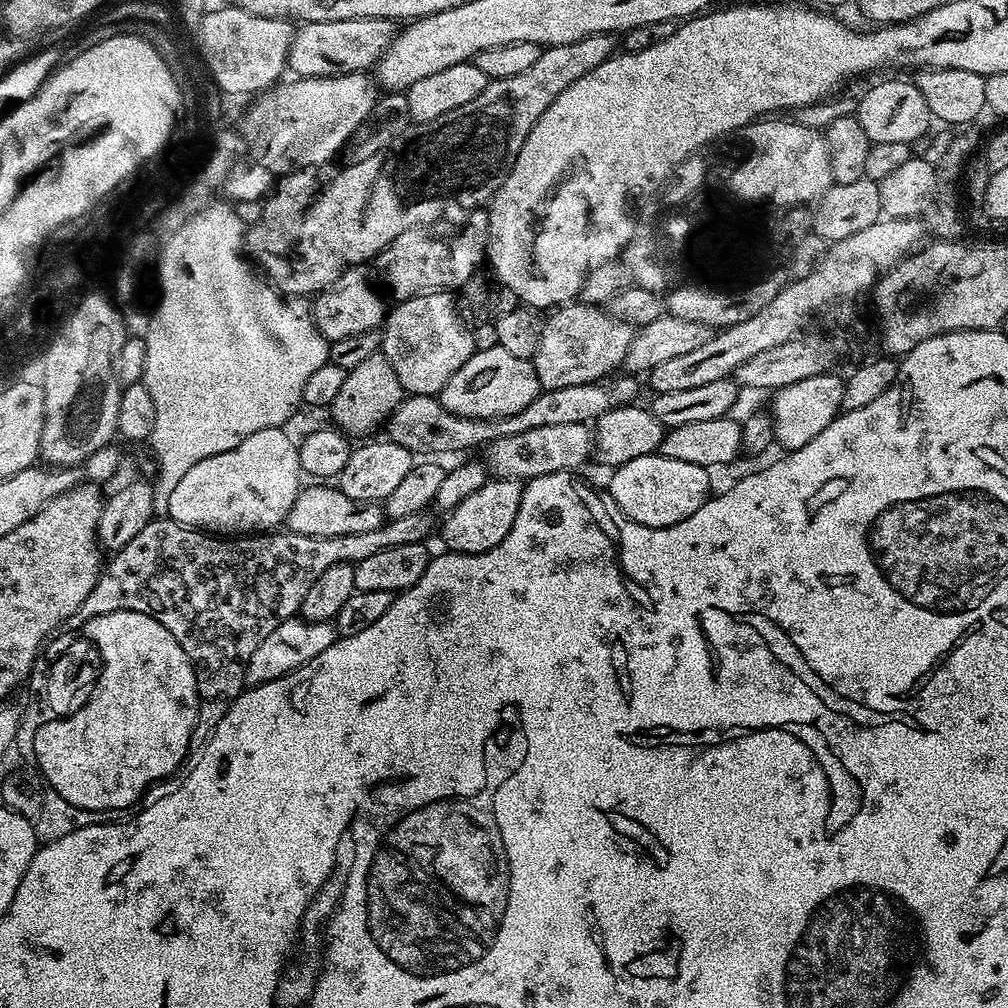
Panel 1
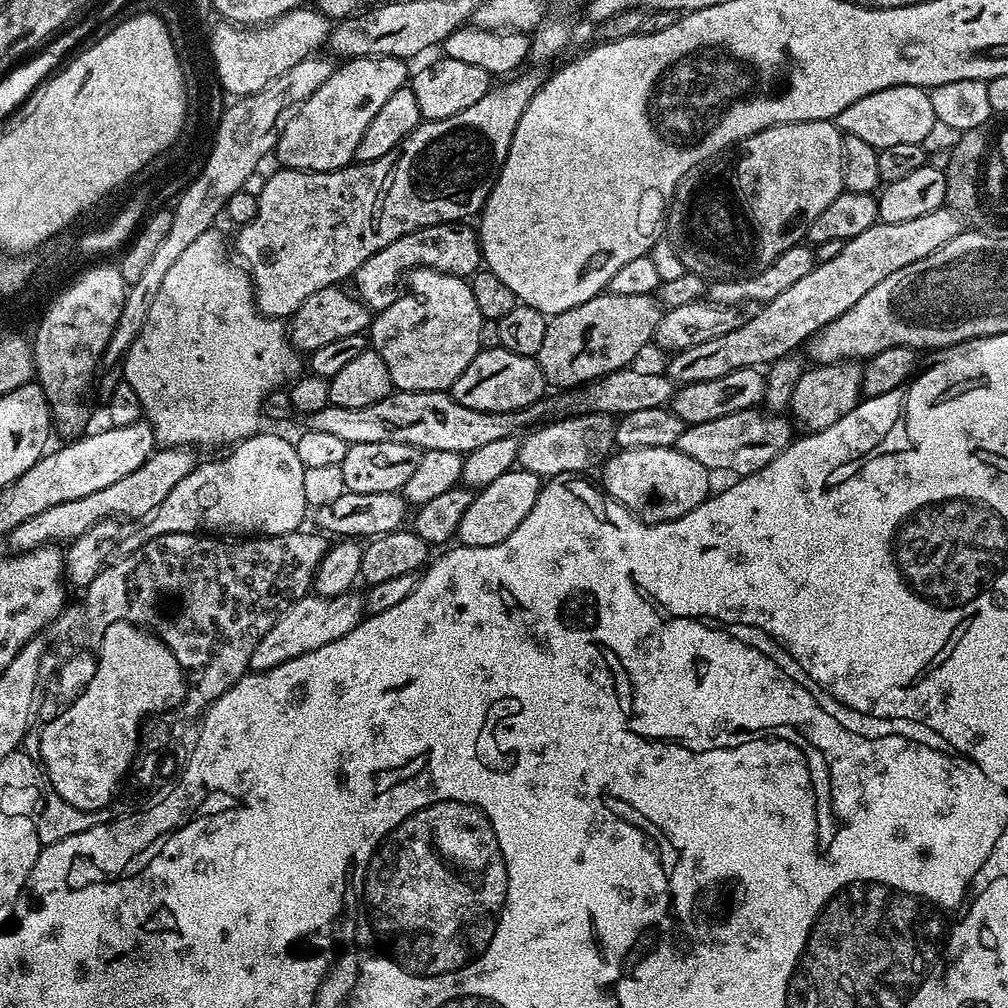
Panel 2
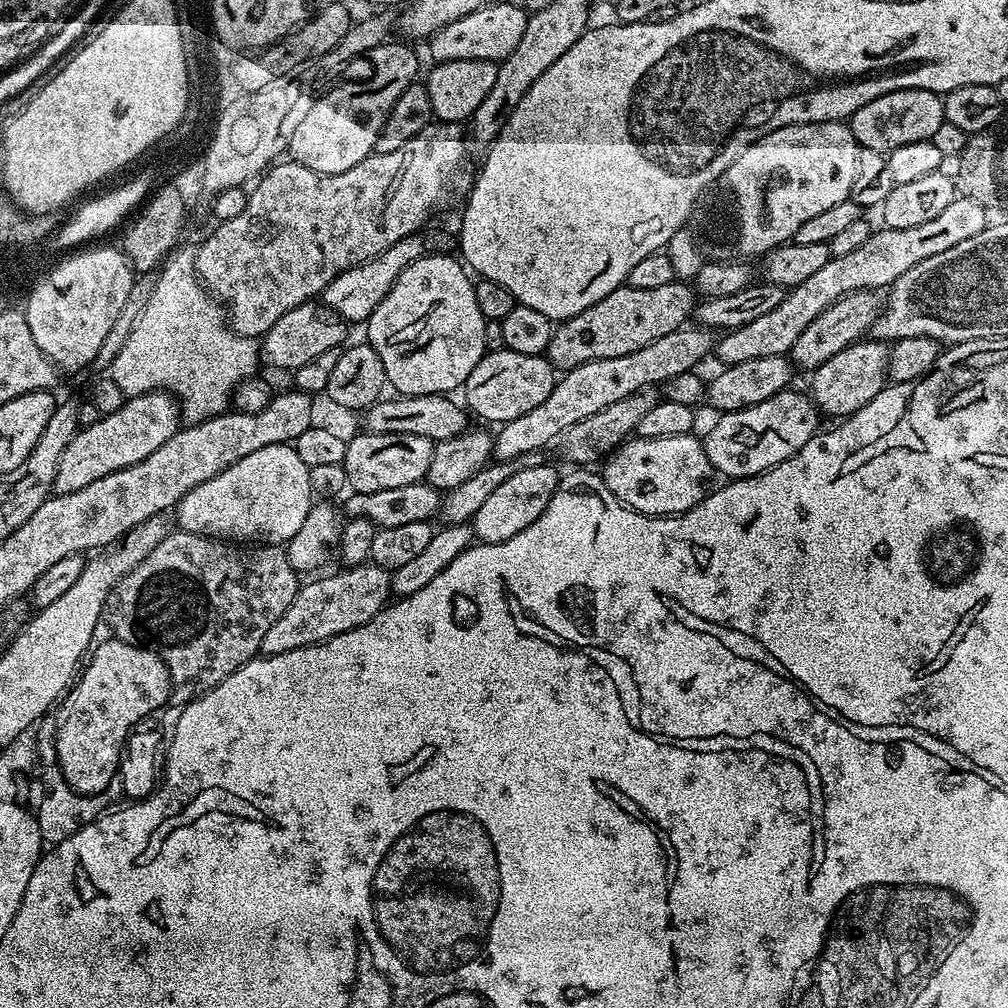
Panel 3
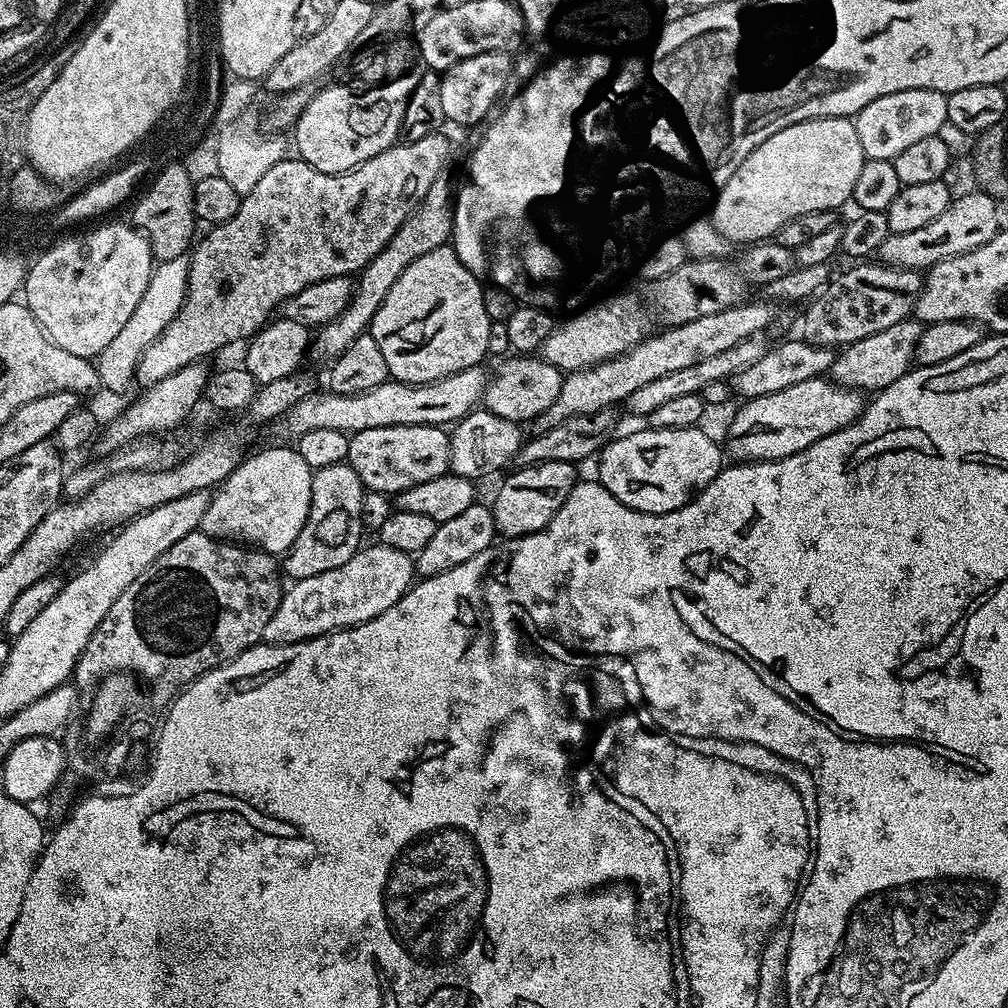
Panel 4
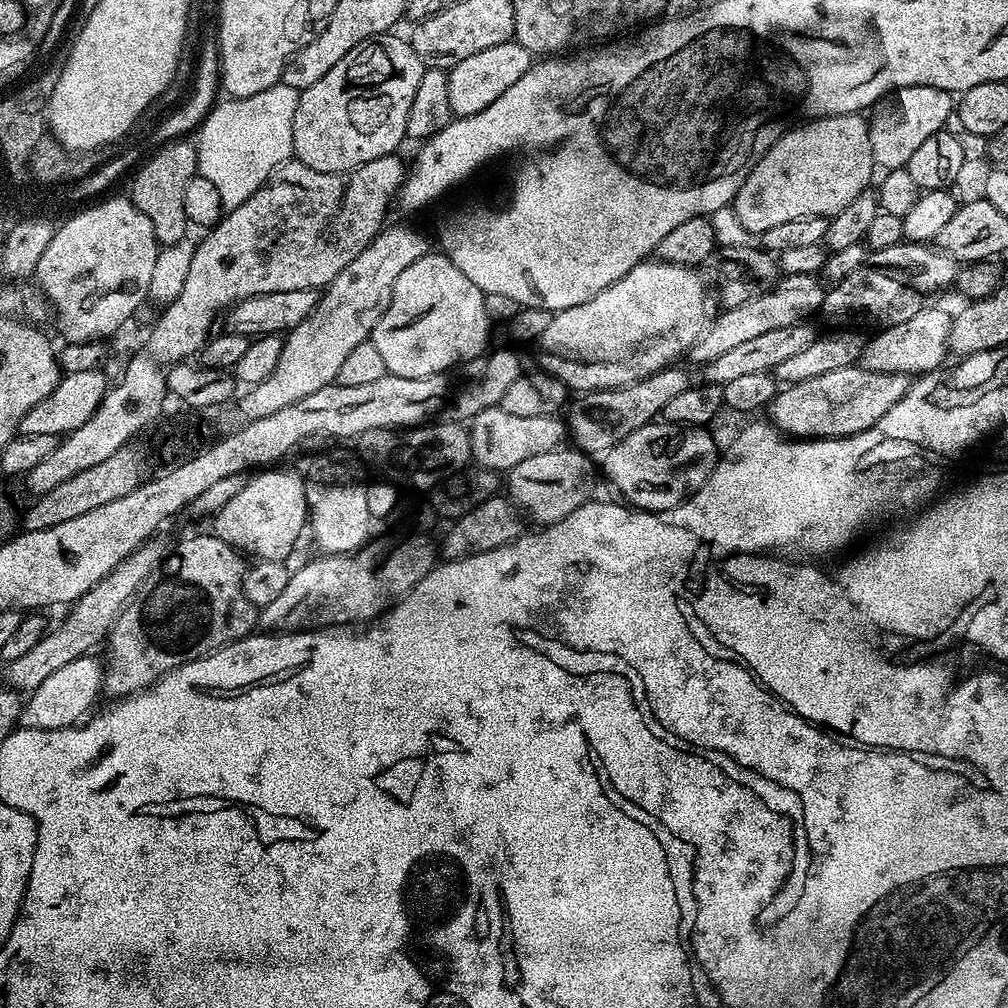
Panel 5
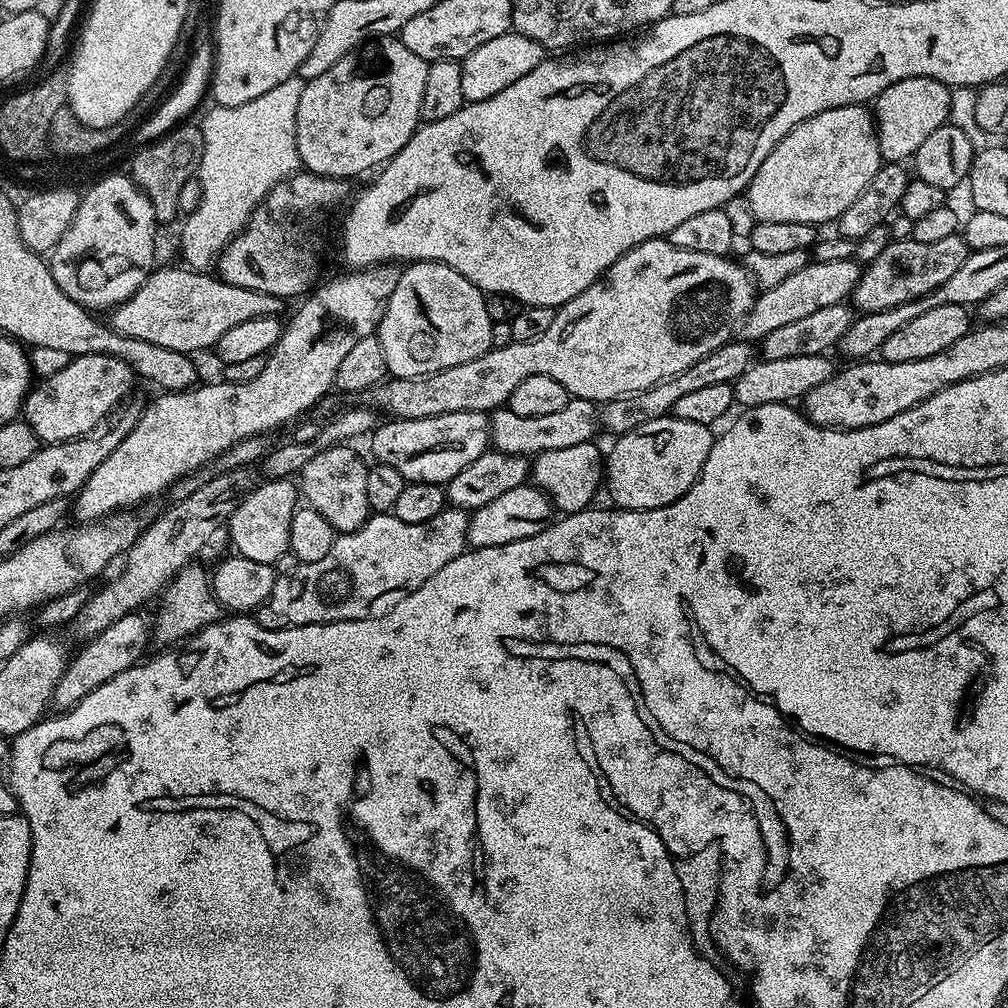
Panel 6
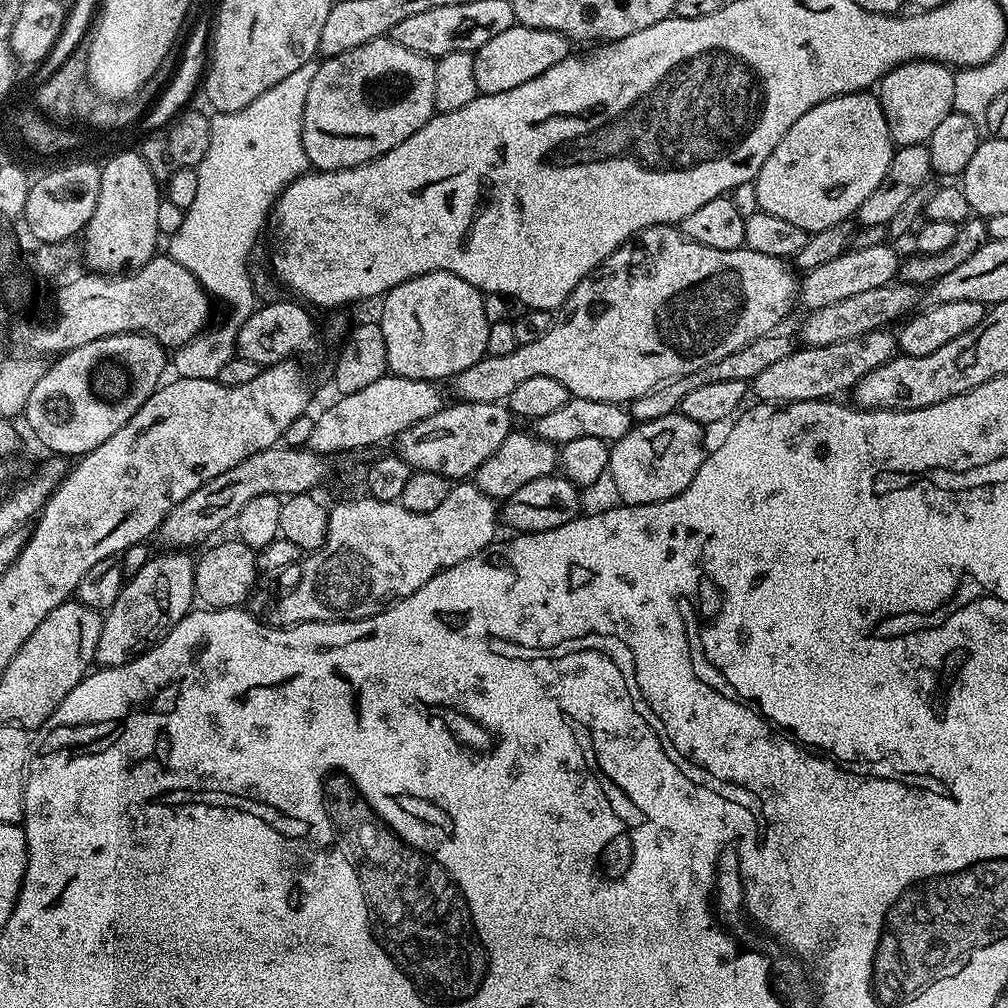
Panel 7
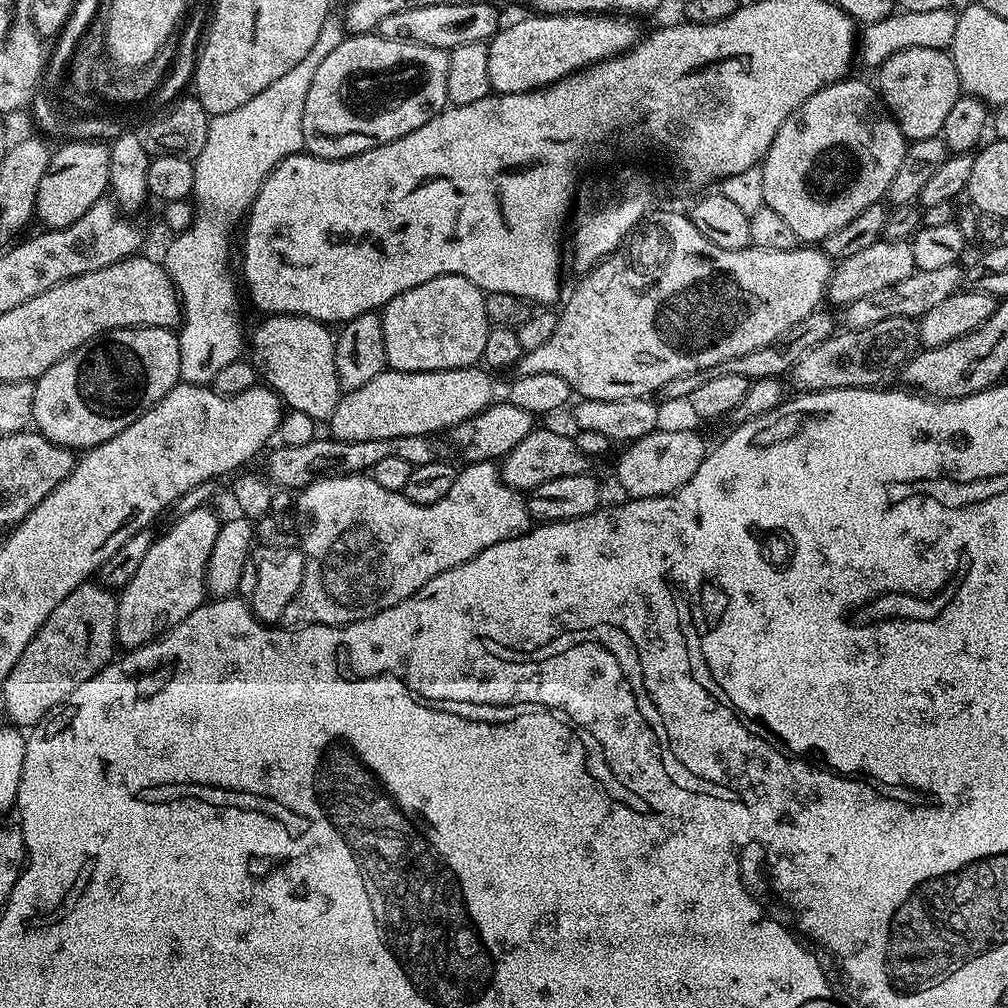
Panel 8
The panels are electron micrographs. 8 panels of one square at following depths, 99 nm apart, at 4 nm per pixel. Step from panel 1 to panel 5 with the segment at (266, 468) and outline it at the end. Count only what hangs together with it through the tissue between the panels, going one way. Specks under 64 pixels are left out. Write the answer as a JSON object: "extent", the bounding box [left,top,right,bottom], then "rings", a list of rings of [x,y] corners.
{"extent":[214,466,309,560],"rings":[[[285,466],[260,470],[235,498],[214,517],[214,534],[241,554],[261,560],[285,560],[298,548],[300,535],[309,523],[305,477]]]}

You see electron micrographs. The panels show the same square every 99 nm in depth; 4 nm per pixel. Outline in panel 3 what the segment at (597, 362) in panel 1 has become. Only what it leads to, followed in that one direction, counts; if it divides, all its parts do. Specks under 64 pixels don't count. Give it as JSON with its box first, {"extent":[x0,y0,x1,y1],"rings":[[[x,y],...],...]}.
{"extent":[546,282,698,370],"rings":[[[673,282],[657,286],[655,290],[634,290],[627,286],[616,288],[594,306],[574,314],[553,331],[546,358],[557,370],[582,366],[582,362],[594,362],[598,358],[622,358],[622,354],[634,354],[666,334],[685,327],[693,319],[698,308],[698,296],[688,282]]]}

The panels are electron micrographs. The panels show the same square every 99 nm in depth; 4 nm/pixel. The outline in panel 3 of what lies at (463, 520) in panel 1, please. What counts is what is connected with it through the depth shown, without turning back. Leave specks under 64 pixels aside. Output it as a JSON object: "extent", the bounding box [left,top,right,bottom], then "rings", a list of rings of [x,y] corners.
{"extent":[470,462,561,544],"rings":[[[545,462],[530,470],[518,470],[518,474],[513,474],[507,482],[502,482],[502,486],[498,486],[498,490],[494,490],[494,494],[490,494],[490,499],[470,521],[475,539],[479,543],[497,544],[514,538],[514,534],[526,530],[526,526],[534,523],[542,514],[542,510],[550,506],[550,498],[554,498],[561,478],[561,473],[555,472],[550,464]]]}

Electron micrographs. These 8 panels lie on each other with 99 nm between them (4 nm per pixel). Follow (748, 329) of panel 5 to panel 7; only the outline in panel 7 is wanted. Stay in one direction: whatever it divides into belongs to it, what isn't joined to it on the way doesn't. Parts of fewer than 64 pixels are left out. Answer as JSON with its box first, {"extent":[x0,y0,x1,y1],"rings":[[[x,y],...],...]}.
{"extent":[798,243,901,310],"rings":[[[891,243],[865,248],[849,248],[838,258],[825,262],[822,266],[814,266],[814,270],[803,273],[798,280],[798,304],[804,310],[831,306],[834,302],[843,302],[853,294],[862,294],[866,290],[878,290],[878,286],[893,283],[900,271],[901,257],[896,257],[896,252]]]}

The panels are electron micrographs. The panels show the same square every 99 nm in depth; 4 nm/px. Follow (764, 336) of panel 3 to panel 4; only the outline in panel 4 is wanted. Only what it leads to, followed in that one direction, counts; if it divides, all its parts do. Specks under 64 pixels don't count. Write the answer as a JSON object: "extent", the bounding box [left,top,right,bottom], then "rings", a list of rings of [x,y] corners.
{"extent":[879,190,1002,270],"rings":[[[972,190],[965,196],[957,195],[934,222],[922,226],[922,230],[909,230],[906,234],[891,233],[888,241],[880,247],[879,259],[891,268],[910,268],[927,270],[933,264],[942,262],[951,256],[966,254],[994,238],[1002,227],[998,201],[982,191]]]}

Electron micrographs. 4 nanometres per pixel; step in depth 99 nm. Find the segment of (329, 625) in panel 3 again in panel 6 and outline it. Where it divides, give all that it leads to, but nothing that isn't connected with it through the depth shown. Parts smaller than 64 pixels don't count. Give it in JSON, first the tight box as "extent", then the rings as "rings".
{"extent":[270,507,469,626],"rings":[[[445,507],[430,522],[402,522],[391,514],[369,515],[360,528],[335,537],[326,558],[309,564],[301,563],[291,575],[284,574],[277,579],[270,599],[272,612],[284,626],[302,624],[333,624],[339,620],[367,620],[373,615],[376,603],[391,592],[403,593],[422,586],[426,578],[434,578],[446,562],[458,558],[469,547],[467,511]]]}

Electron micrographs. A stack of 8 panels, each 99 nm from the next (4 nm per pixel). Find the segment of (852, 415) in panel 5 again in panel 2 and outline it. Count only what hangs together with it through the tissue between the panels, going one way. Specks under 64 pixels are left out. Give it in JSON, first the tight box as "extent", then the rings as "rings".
{"extent":[674,408,794,477],"rings":[[[747,408],[722,418],[714,418],[714,422],[687,425],[674,447],[694,458],[694,462],[702,462],[709,473],[736,472],[732,474],[737,477],[749,476],[762,470],[779,452],[788,448],[794,439],[792,428],[793,421],[787,415],[765,414],[756,408]]]}

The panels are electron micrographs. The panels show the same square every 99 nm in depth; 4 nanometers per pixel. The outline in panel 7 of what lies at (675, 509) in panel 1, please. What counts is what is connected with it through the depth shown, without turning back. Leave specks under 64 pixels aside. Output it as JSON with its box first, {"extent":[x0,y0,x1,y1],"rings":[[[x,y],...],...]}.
{"extent":[607,414,706,504],"rings":[[[673,414],[654,422],[636,424],[611,445],[607,475],[626,504],[653,504],[674,498],[694,482],[706,455],[705,429],[690,418]]]}

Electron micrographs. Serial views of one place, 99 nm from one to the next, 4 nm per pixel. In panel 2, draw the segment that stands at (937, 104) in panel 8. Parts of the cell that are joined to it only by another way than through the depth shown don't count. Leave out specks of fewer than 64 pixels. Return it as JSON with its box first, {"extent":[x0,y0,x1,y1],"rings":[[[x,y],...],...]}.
{"extent":[834,86,936,150],"rings":[[[890,86],[886,90],[878,90],[878,94],[858,98],[858,102],[846,106],[846,110],[836,116],[834,123],[841,133],[862,138],[862,142],[870,142],[870,146],[879,150],[909,142],[923,144],[926,133],[934,127],[936,120],[931,95],[925,89],[918,86]]]}

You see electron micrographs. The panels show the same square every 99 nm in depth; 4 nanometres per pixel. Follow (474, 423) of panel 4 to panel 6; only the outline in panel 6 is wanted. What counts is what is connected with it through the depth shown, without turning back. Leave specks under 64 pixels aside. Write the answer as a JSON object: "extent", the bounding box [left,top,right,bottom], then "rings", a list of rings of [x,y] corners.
{"extent":[491,399,598,458],"rings":[[[569,399],[562,410],[546,414],[542,418],[526,418],[523,414],[514,414],[508,407],[497,408],[491,413],[491,447],[498,452],[518,454],[535,458],[546,450],[563,450],[569,446],[582,446],[582,442],[592,440],[598,432],[598,408],[593,401]]]}

